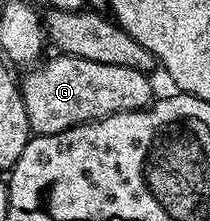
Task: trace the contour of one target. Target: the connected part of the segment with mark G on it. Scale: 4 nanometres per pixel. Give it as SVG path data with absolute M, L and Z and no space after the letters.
M54 54L54 59L46 58L30 66L25 76L19 79L23 105L26 106L29 130L33 135L59 133L68 127L80 123L90 123L93 119L102 119L124 111L143 111L155 98L150 76L139 69L127 69L123 65L103 65L99 61L87 61L74 55Z

